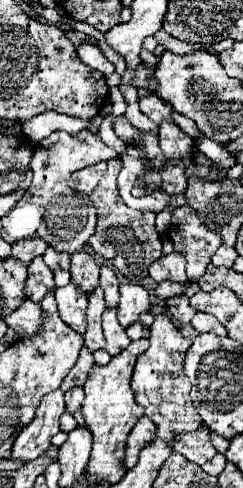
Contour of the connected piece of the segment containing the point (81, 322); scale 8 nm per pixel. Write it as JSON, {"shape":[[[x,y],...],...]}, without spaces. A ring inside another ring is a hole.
{"shape":[[[73,282],[67,286],[55,288],[55,300],[59,306],[59,316],[65,324],[69,324],[75,332],[85,332],[85,312],[87,312],[87,294]]]}

